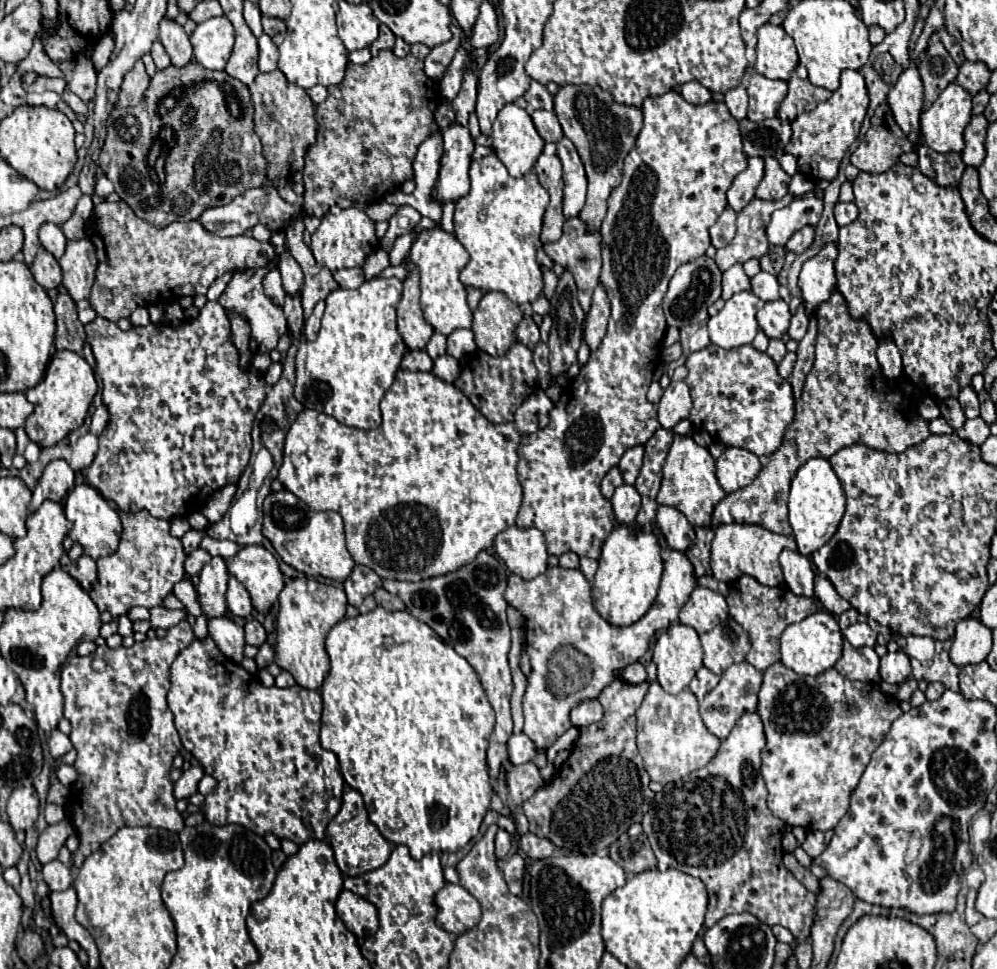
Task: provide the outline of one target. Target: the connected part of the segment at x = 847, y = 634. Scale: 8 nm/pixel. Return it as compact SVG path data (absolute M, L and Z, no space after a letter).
M862 622L850 624L848 628L842 630L842 634L854 648L862 648L862 646L874 648L876 646L876 630L870 624L862 624Z

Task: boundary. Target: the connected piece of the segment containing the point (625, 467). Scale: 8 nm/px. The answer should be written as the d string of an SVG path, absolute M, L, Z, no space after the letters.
M636 446L636 448L628 450L628 452L622 456L618 468L620 468L620 472L622 472L624 484L634 484L634 480L636 480L636 476L638 476L638 470L640 470L640 466L642 466L642 452L644 452L644 448L642 448L642 446Z

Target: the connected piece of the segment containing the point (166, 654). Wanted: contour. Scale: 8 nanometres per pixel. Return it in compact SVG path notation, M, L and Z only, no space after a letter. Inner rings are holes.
M182 620L180 624L170 628L168 636L162 640L146 638L144 642L136 642L130 648L120 646L114 650L108 646L98 646L90 656L72 656L62 668L62 694L66 702L64 718L68 718L72 724L70 740L78 752L78 758L74 762L78 778L72 784L70 802L66 808L66 814L80 838L80 848L72 854L72 862L76 868L80 868L82 862L94 850L98 850L98 846L102 846L106 838L112 838L122 826L154 826L176 832L182 830L184 820L176 810L176 798L172 796L172 782L168 778L172 760L182 744L166 704L166 692L170 688L168 668L178 652L192 642L192 638L192 626L188 624L188 620ZM94 658L102 658L106 662L106 670L96 672L92 668Z

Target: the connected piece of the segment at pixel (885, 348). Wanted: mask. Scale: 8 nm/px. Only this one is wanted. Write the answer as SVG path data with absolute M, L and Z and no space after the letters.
M884 338L878 342L878 362L882 368L882 376L888 380L898 380L902 376L902 356L896 348L896 344L892 342L892 338Z

